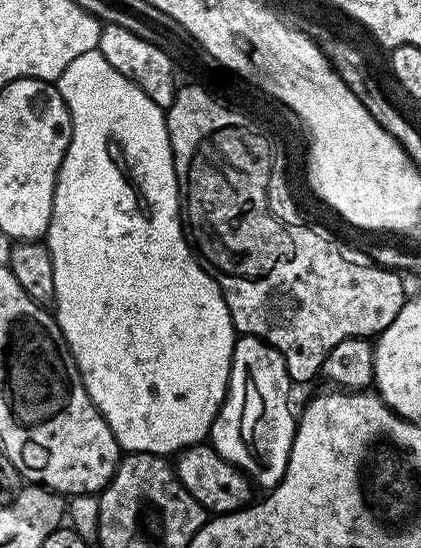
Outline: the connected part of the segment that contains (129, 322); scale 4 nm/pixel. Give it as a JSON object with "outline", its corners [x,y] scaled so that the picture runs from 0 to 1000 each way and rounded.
{"outline":[[[233,89],[202,93],[202,100],[173,108],[173,115],[164,115],[164,122],[154,122],[154,130],[140,139],[135,161],[145,181],[154,181],[169,204],[169,259],[140,307],[140,325],[126,356],[121,411],[112,416],[107,434],[107,445],[126,473],[131,518],[126,577],[140,589],[150,620],[159,624],[159,635],[166,637],[178,668],[188,673],[192,692],[202,699],[202,714],[211,728],[221,728],[249,772],[259,772],[285,821],[302,827],[420,830],[451,812],[494,803],[511,759],[520,755],[530,730],[539,726],[539,701],[549,690],[549,657],[563,609],[525,524],[482,489],[439,423],[439,403],[430,394],[425,328],[401,261],[397,210],[390,199],[373,195],[373,188],[363,188],[363,181],[354,181],[354,173],[344,173],[344,166],[335,166],[335,159],[297,144],[287,130],[259,122],[249,100],[240,100]]]}

